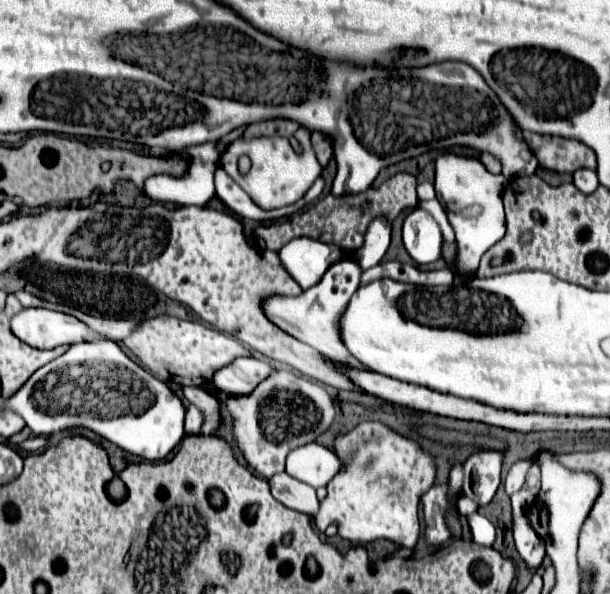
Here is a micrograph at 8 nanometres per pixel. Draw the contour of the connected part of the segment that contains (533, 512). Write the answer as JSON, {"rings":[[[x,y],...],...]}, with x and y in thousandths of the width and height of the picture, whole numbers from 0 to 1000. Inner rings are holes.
{"rings":[[[877,842],[864,862],[864,875],[867,875],[870,889],[884,899],[884,906],[890,906],[890,909],[900,906],[900,859],[897,859],[893,845]]]}

